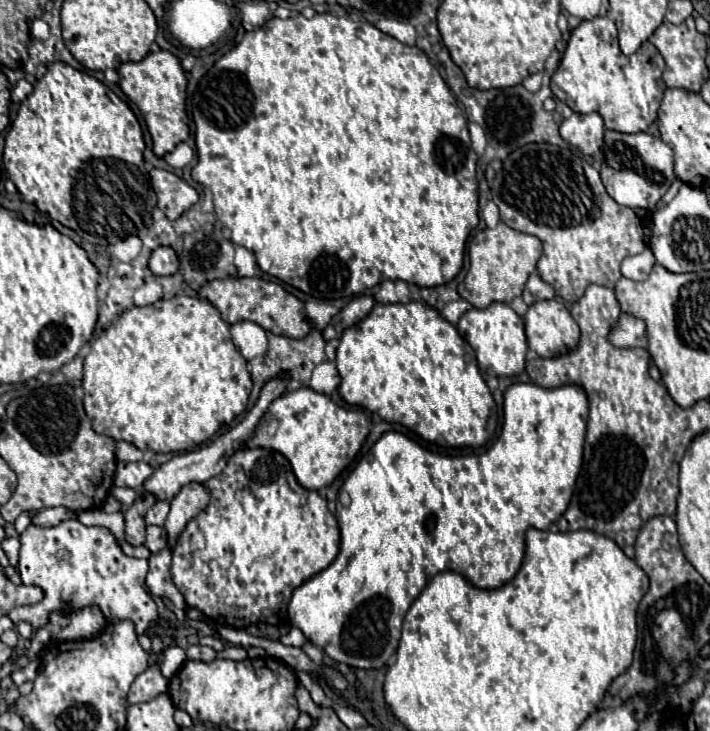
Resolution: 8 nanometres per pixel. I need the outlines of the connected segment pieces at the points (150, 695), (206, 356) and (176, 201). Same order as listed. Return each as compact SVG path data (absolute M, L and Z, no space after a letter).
M155 662L155 664L151 664L143 674L139 674L139 676L135 678L135 682L131 684L129 702L131 702L131 704L149 702L149 700L157 698L159 694L167 692L167 684L169 684L169 680L161 674L161 666Z
M173 296L167 300L159 300L157 304L149 304L145 308L129 308L125 310L117 322L113 322L93 344L89 354L85 356L85 368L83 368L83 390L85 390L85 412L91 420L91 426L97 434L105 434L113 440L125 440L135 444L139 450L147 452L187 452L187 450L195 450L195 446L211 440L221 428L229 426L239 414L245 412L247 408L247 400L251 394L251 376L247 372L247 360L237 352L235 344L231 342L231 332L229 332L229 324L221 318L219 310L203 298L195 298L195 296Z
M153 168L149 174L153 190L157 194L157 206L167 214L169 220L177 220L193 204L199 202L197 190L191 188L183 178L175 176L173 172Z

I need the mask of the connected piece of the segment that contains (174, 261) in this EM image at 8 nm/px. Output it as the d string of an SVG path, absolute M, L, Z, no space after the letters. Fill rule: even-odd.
M161 246L157 248L151 258L149 258L149 270L155 274L155 276L169 276L169 274L175 274L179 270L179 258L175 254L173 248L169 246Z

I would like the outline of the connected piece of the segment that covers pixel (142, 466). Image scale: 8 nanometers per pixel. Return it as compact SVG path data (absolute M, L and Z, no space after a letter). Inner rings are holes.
M119 462L115 472L115 486L139 488L151 474L153 468L147 462Z

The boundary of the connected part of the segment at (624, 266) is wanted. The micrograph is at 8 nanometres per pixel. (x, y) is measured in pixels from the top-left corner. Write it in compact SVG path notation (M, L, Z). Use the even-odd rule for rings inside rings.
M647 248L645 252L637 254L637 256L629 256L621 262L621 274L629 280L647 280L649 272L653 268L655 260L653 260L653 252Z

